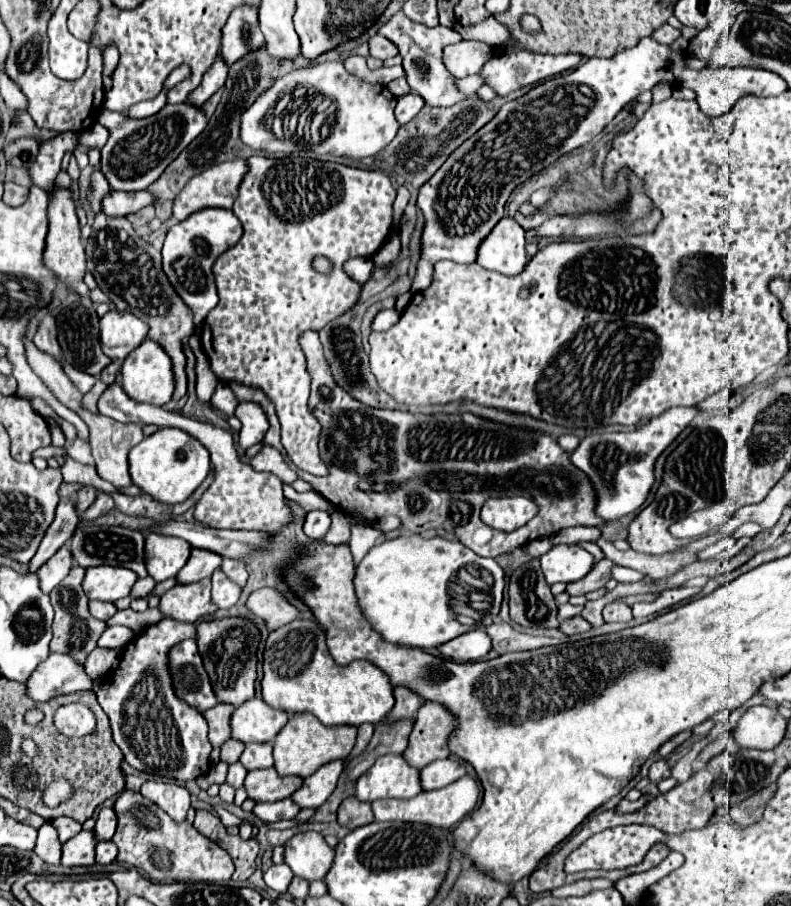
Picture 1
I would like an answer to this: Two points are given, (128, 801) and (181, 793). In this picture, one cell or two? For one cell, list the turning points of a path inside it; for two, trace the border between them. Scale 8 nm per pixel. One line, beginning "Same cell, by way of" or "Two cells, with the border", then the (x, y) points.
Two cells, with the border (139, 792), (144, 798), (147, 798), (147, 801), (153, 802), (158, 808), (166, 812), (175, 823), (185, 821)

